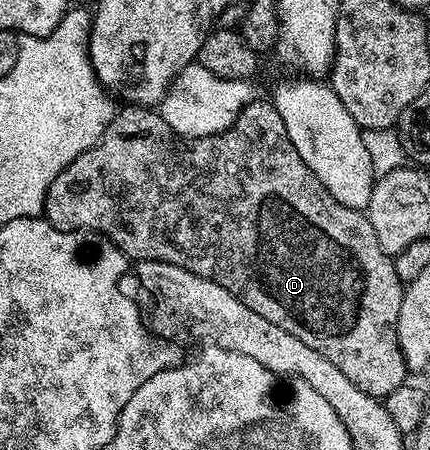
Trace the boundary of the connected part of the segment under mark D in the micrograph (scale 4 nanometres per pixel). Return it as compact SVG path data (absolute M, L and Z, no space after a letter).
M270 100L251 101L226 131L208 137L178 137L158 112L147 107L120 108L109 127L105 127L99 142L89 151L77 155L77 159L73 159L73 163L69 163L69 167L65 167L65 171L53 179L45 195L42 216L58 229L99 233L112 241L128 259L136 262L167 261L170 265L185 267L185 271L193 271L193 275L201 275L225 287L233 296L241 299L249 311L265 315L269 323L277 323L277 327L289 331L289 335L297 335L301 343L313 347L317 355L325 355L325 359L329 359L337 371L342 371L352 383L357 383L357 387L369 395L384 399L408 380L409 370L397 343L397 315L401 311L405 282L397 275L392 254L381 251L381 243L377 243L377 231L373 231L373 223L369 223L366 212L337 203L337 199L325 191L321 179L309 171L305 159L297 155L297 147L293 147L285 131L285 123Z

